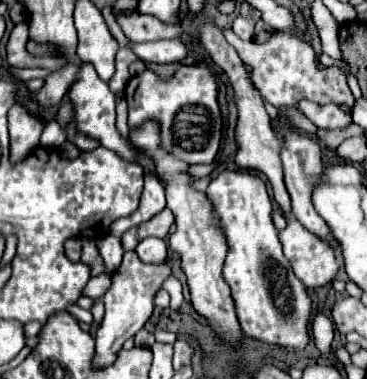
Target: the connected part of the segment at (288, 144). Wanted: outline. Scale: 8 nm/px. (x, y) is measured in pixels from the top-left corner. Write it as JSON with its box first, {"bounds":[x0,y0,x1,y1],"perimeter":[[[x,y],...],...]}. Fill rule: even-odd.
{"bounds":[282,133,342,259],"perimeter":[[[284,133],[284,149],[282,149],[282,165],[284,165],[284,181],[286,181],[286,189],[290,193],[292,199],[292,215],[316,237],[320,237],[322,241],[326,241],[334,251],[336,257],[342,259],[340,253],[340,243],[336,241],[336,237],[332,235],[330,227],[326,225],[326,221],[316,213],[314,205],[312,205],[312,185],[320,179],[322,175],[322,159],[320,159],[320,143],[316,139],[312,139],[310,135],[298,135],[298,133]]]}

